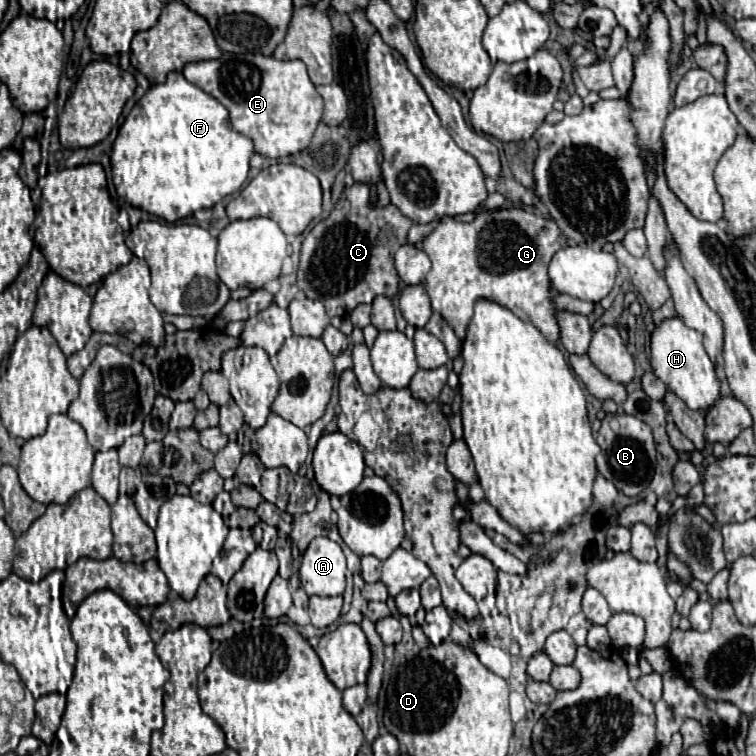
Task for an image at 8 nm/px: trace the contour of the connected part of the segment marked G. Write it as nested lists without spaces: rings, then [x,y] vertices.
[[[523,207],[481,211],[471,223],[461,223],[461,221],[455,221],[453,217],[443,217],[433,229],[433,233],[423,239],[423,251],[429,255],[433,263],[431,271],[423,281],[423,287],[431,299],[431,307],[443,315],[443,319],[451,325],[451,329],[457,333],[459,339],[465,339],[465,329],[473,315],[473,301],[477,297],[485,297],[485,299],[497,301],[499,305],[505,305],[523,321],[533,323],[545,335],[547,341],[555,343],[559,339],[557,313],[569,311],[579,315],[591,315],[595,309],[595,305],[589,301],[581,301],[559,293],[549,281],[549,275],[547,275],[549,261],[559,249],[567,245],[569,245],[567,237],[555,225],[553,219],[543,219],[539,215],[533,215]]]

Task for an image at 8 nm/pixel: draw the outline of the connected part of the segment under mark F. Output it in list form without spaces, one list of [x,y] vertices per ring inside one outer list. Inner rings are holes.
[[[169,73],[165,83],[153,85],[131,109],[119,129],[111,151],[111,175],[117,195],[129,205],[157,215],[169,223],[185,219],[199,209],[211,209],[223,197],[241,189],[249,173],[253,141],[229,125],[227,109],[209,93],[189,83],[183,73]]]

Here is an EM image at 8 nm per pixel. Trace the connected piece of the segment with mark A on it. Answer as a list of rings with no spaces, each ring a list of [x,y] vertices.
[[[315,537],[301,561],[301,585],[307,595],[335,597],[345,591],[345,555],[329,537]]]

